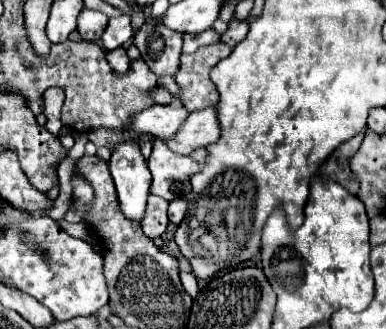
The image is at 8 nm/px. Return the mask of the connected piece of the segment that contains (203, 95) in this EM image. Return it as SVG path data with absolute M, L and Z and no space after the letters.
M214 43L214 45L200 47L196 53L182 55L180 71L174 75L174 81L182 89L180 101L188 111L216 105L218 91L216 91L216 85L210 81L208 73L230 51L232 49L226 43Z

